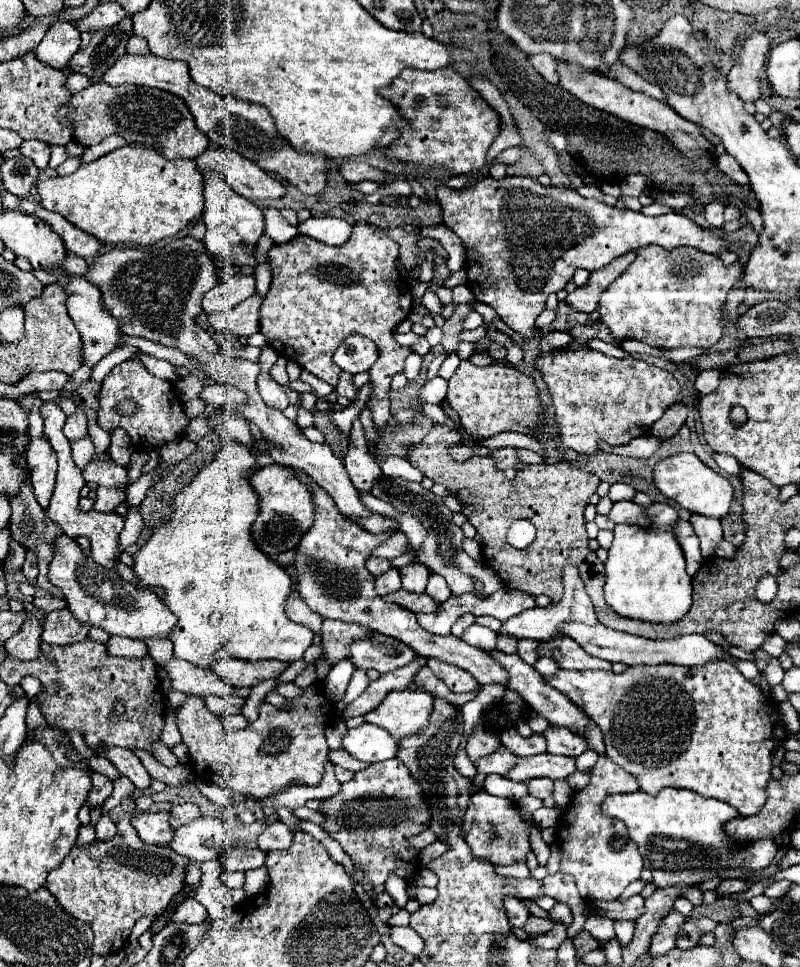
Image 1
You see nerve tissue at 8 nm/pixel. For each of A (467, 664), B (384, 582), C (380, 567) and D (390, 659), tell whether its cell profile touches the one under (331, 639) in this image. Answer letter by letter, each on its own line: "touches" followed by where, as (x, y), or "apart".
A: touches (347, 622)
B: apart
C: apart
D: touches (355, 641)

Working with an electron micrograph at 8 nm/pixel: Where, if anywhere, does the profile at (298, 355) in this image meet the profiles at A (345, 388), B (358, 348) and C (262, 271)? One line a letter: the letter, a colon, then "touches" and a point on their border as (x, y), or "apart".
A: touches (338, 378)
B: touches (362, 335)
C: touches (270, 275)

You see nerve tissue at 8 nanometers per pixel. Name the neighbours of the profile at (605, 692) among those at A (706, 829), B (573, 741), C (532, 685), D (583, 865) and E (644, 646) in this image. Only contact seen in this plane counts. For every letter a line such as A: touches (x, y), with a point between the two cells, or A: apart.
A: touches (692, 791)
B: apart
C: touches (579, 708)
D: touches (624, 770)
E: touches (675, 663)

